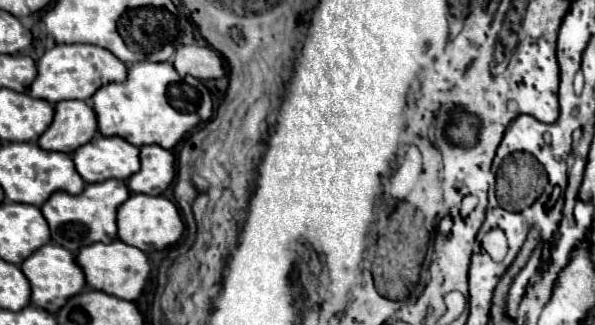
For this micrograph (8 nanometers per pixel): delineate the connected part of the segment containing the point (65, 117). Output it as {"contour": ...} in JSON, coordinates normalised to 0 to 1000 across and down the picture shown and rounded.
{"contour":[[[101,311],[91,372],[64,428],[64,446],[77,465],[124,471],[131,452],[145,446],[161,403],[161,348],[145,311]]]}

